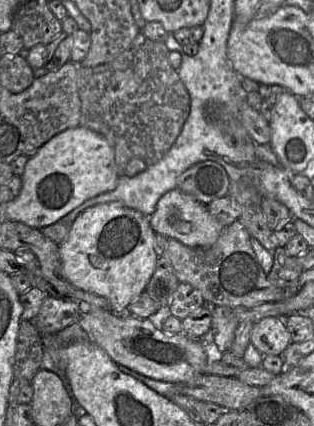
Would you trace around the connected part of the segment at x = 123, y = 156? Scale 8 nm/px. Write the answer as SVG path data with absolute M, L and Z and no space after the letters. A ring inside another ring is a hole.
M141 31L128 49L112 61L78 70L81 101L81 126L102 135L115 150L119 177L134 177L161 160L172 147L187 120L191 101L188 90L169 61L170 50L164 42L146 37Z

